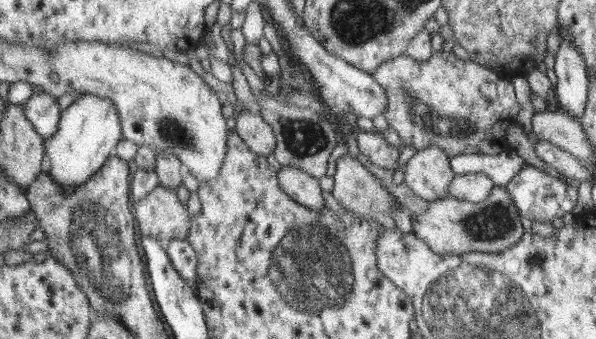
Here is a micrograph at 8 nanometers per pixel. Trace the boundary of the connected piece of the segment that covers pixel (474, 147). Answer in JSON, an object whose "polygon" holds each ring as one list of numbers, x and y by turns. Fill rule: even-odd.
{"polygon":[[453,52,447,54,445,60,431,56,426,61,415,60,405,54,387,60,372,75,388,97,388,108,384,115,390,127,399,133,398,136,407,145,414,144,413,147,416,150,422,151,435,145,444,149,449,156,460,154,498,155,505,151,514,152,514,148,510,148,506,142,506,128,516,122,516,112,518,112,514,86,510,82,506,82,506,78,500,80,492,69,487,69,484,65,472,60,462,60]]}

